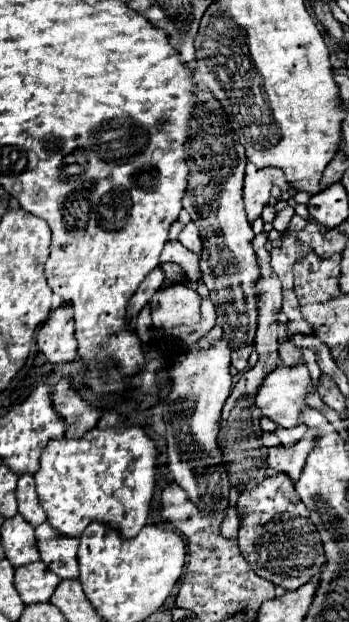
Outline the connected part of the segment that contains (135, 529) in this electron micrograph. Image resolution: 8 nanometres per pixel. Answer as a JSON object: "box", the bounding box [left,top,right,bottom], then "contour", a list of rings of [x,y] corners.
{"box":[34,426,156,540],"contour":[[[130,426],[124,430],[108,428],[94,436],[96,438],[92,438],[92,442],[88,442],[86,438],[80,440],[62,438],[46,446],[40,458],[40,470],[34,476],[38,500],[48,516],[48,524],[54,530],[58,530],[58,534],[62,536],[78,538],[90,522],[100,522],[110,528],[114,526],[114,530],[118,530],[122,538],[130,540],[146,526],[148,520],[148,510],[150,510],[150,500],[152,500],[154,480],[156,480],[156,468],[154,468],[156,446],[138,426]]]}

